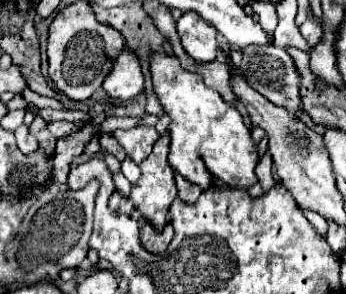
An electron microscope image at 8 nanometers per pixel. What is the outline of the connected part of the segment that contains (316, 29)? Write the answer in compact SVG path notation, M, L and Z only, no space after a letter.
M308 19L308 21L300 27L300 33L302 33L302 37L304 37L310 45L316 45L316 41L320 41L322 29L320 29L320 23L318 23L318 21Z

